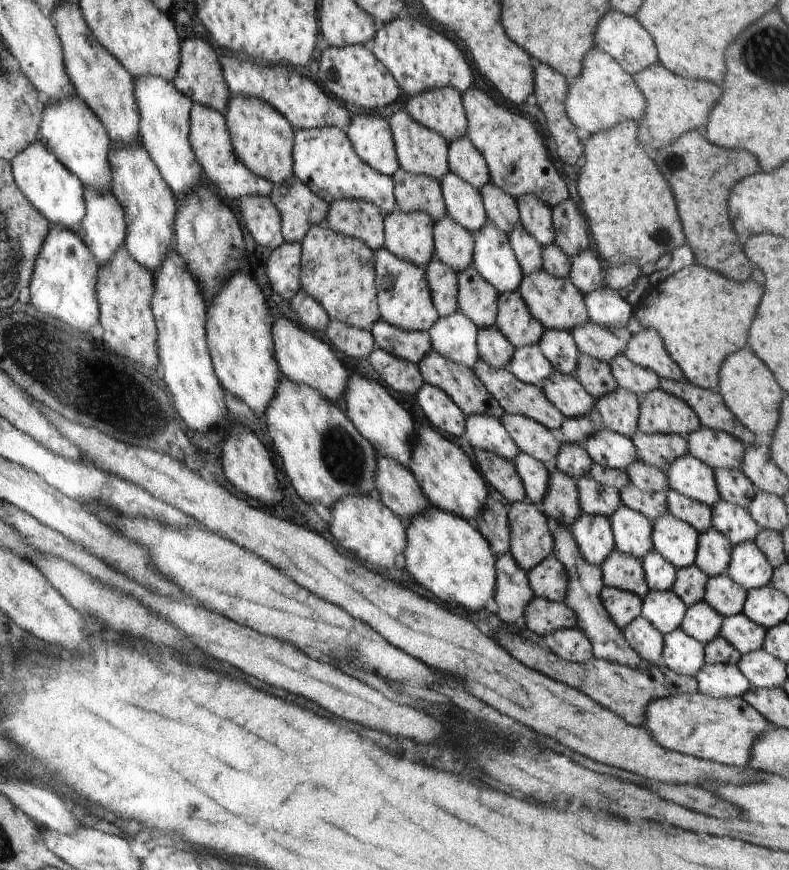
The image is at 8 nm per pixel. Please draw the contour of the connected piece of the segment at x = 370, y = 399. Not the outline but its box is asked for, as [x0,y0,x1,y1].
[344,372,417,468]

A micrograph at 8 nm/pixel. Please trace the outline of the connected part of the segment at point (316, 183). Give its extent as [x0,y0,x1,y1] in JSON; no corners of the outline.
[292,126,398,216]

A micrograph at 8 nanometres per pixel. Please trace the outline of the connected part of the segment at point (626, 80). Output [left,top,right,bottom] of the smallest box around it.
[564,47,646,146]

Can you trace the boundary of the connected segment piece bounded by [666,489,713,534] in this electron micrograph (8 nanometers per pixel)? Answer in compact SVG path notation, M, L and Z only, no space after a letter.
M671 489L666 494L667 510L676 520L690 524L698 534L704 534L713 527L711 508L700 502L694 502Z

